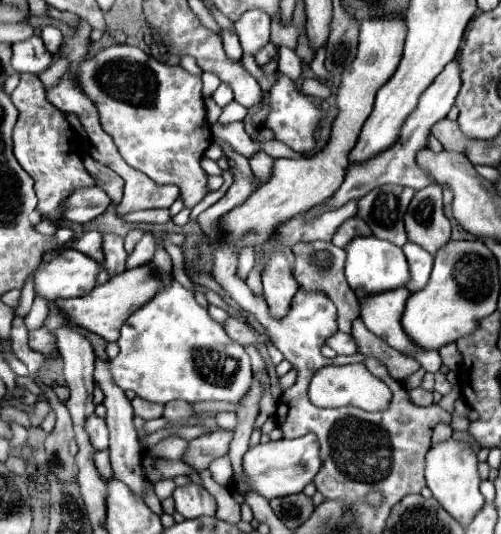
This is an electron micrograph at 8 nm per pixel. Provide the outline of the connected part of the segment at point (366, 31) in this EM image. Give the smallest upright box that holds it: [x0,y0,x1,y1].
[220,18,406,248]

